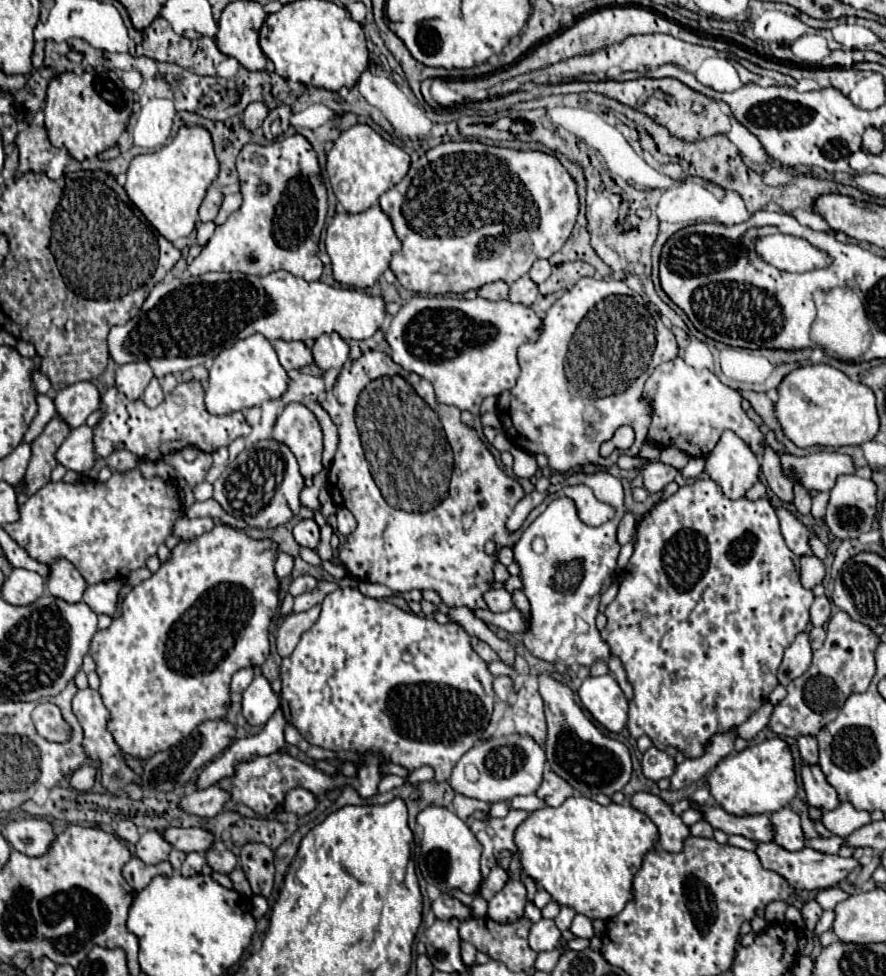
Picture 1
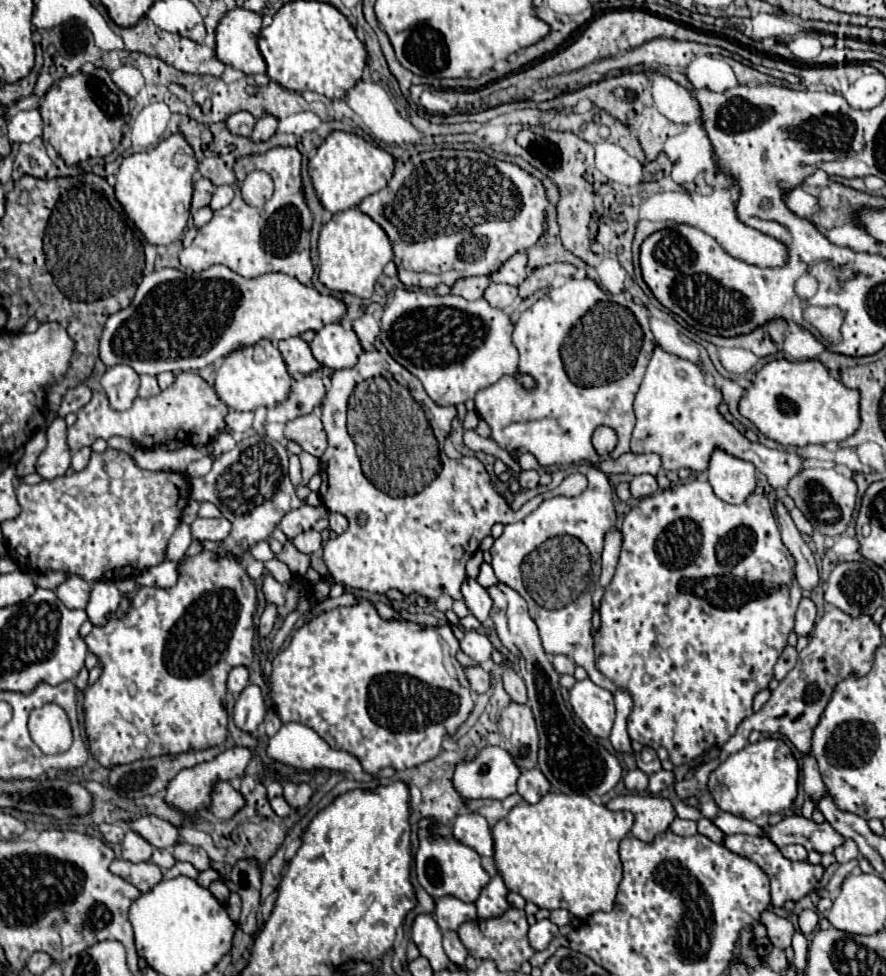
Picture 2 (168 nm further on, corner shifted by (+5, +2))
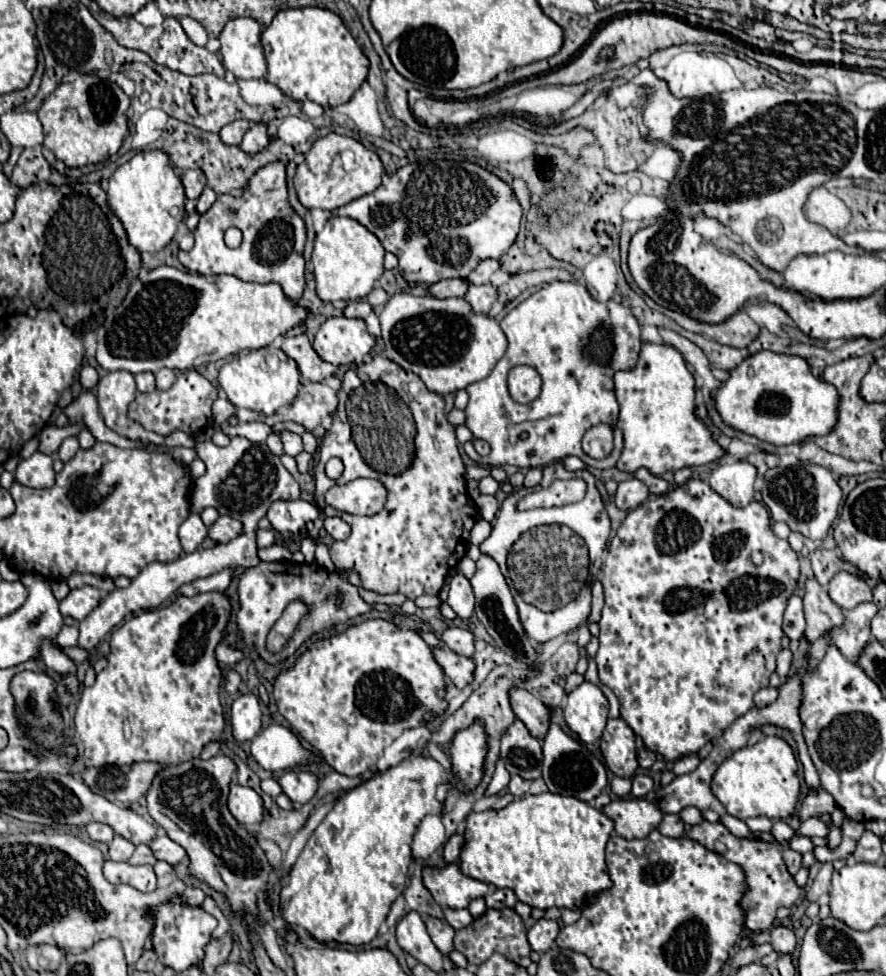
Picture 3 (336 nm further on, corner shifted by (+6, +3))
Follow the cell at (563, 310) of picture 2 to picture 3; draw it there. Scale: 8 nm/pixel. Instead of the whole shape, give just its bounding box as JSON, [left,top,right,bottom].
[463,280,643,470]

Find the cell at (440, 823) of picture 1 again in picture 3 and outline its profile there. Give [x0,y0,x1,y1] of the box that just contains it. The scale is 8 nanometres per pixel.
[423,862,489,908]

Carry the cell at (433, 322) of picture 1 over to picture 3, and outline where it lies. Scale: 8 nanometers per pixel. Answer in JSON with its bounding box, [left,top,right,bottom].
[381,292,507,394]

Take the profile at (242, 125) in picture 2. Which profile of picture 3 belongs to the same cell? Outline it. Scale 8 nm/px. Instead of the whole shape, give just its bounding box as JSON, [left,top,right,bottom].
[219,120,251,144]

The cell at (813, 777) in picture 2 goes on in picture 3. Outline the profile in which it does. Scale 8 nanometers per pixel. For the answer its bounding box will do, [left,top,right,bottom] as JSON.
[799,788,837,820]

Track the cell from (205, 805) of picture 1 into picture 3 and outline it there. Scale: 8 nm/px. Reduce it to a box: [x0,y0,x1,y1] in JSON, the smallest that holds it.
[227,784,263,833]

